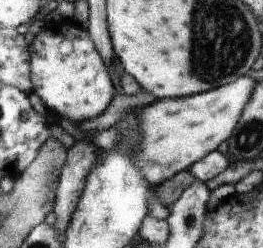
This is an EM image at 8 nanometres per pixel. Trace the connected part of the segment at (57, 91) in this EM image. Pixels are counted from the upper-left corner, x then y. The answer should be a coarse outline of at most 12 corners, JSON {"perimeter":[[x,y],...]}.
{"perimeter":[[48,24],[28,49],[33,93],[61,121],[115,89],[88,33]]}

